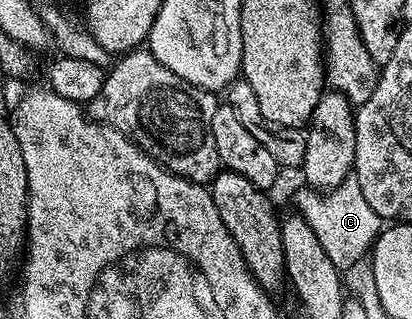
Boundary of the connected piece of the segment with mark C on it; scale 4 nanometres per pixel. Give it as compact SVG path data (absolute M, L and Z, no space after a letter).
M351 173L337 188L320 192L309 187L302 187L295 199L297 214L304 218L316 239L323 245L328 259L339 271L350 267L354 262L365 258L382 230L381 217L376 215L360 190L359 177Z

